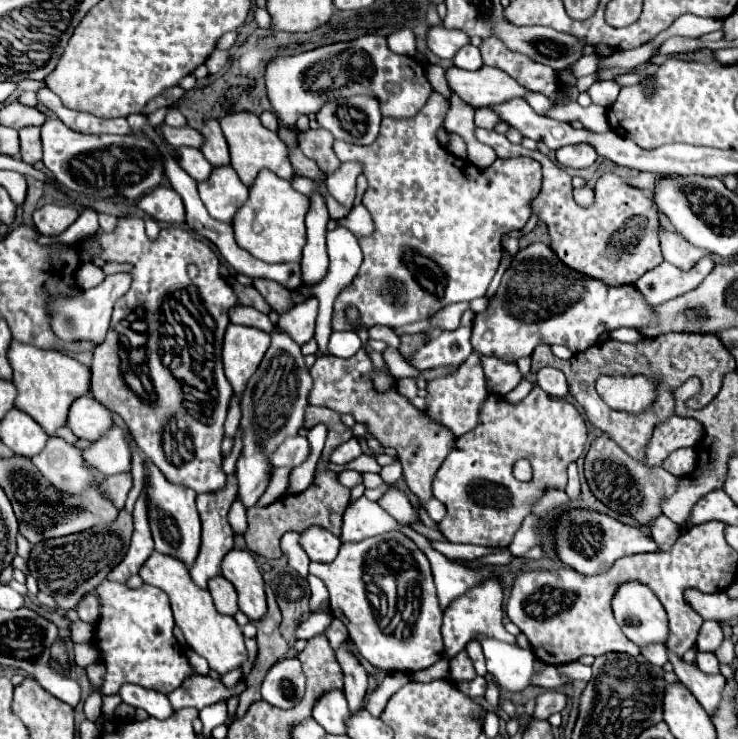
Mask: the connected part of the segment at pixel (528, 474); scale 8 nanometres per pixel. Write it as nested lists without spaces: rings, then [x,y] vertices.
[[[527,459],[517,461],[515,467],[513,467],[513,475],[515,475],[515,479],[519,479],[519,481],[531,481],[531,477],[533,477],[531,463],[529,463]]]

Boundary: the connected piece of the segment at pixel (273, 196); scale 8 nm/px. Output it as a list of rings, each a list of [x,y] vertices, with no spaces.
[[[259,171],[253,187],[249,187],[249,199],[241,211],[233,217],[233,231],[239,247],[245,247],[251,255],[265,263],[301,261],[305,245],[305,215],[309,211],[309,199],[295,191],[289,181],[273,175],[273,171]]]

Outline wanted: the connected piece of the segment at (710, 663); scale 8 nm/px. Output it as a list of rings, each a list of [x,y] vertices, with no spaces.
[[[697,653],[697,665],[703,673],[719,673],[719,661],[715,653]]]

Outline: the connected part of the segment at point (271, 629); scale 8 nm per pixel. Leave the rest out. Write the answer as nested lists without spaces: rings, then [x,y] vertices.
[[[265,583],[265,592],[267,596],[267,613],[253,625],[257,627],[257,661],[247,675],[249,679],[249,689],[239,697],[239,707],[237,707],[237,719],[241,719],[249,705],[259,701],[259,683],[265,677],[265,671],[279,659],[283,657],[293,657],[289,643],[281,637],[279,633],[279,623],[281,623],[281,611],[277,607],[276,597],[269,585]]]

